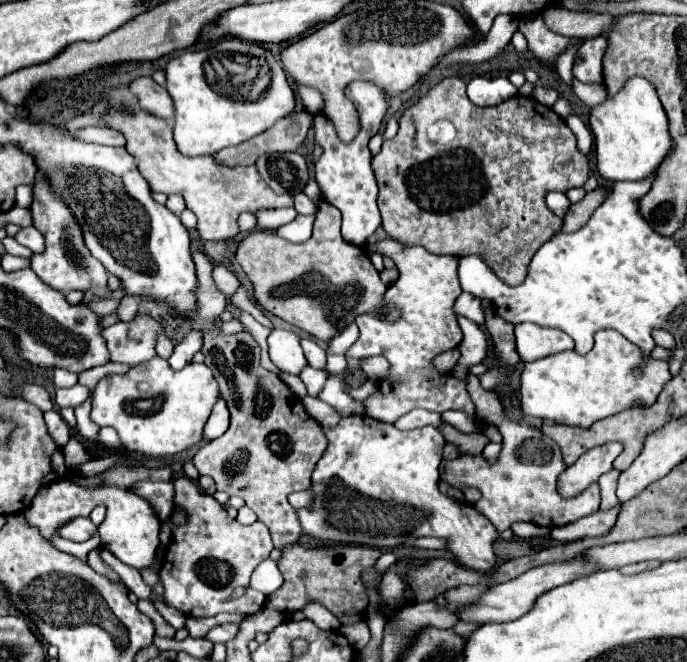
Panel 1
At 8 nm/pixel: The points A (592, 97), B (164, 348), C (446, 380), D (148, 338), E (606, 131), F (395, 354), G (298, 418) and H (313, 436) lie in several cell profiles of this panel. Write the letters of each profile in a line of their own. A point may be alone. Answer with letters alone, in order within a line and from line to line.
A
B
C F
D
E
G H

